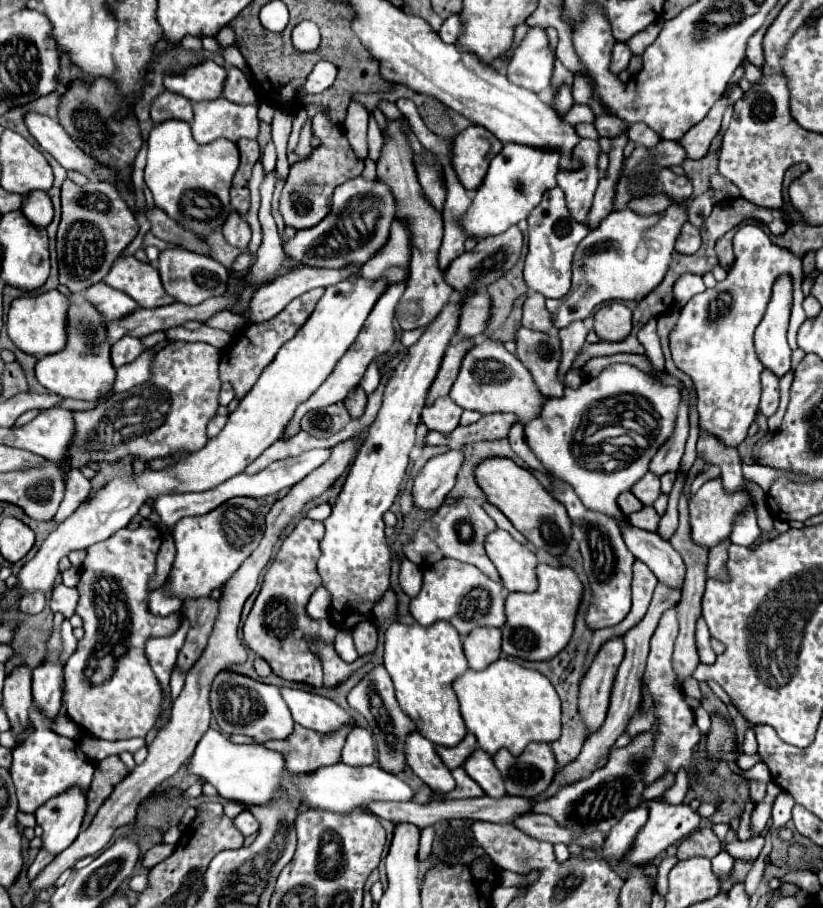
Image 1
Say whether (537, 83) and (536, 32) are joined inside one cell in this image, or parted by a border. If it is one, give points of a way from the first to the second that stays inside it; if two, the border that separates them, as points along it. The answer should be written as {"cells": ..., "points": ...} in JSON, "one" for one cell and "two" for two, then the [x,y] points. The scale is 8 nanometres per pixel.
{"cells":"one","points":[[535,58]]}

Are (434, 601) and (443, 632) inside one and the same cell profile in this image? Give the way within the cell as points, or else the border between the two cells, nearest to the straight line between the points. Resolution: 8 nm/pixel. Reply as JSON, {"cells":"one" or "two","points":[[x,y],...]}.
{"cells":"two","points":[[410,613],[415,618],[415,621],[423,627],[430,627],[437,623],[437,621],[449,622],[457,629],[459,635],[463,637]]}

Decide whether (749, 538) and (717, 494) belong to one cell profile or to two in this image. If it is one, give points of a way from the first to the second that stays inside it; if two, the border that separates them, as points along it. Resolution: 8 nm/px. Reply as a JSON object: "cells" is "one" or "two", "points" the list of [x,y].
{"cells":"two","points":[[730,537],[733,523],[746,510],[750,500]]}

